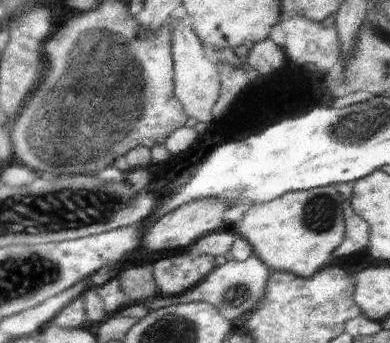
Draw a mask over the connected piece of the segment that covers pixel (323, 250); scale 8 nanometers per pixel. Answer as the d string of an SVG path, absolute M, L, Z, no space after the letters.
M334 184L310 190L289 191L271 202L252 204L240 215L240 221L229 228L250 243L253 253L271 271L286 271L308 278L330 265L332 253L338 245L342 245L346 237L343 205L342 195Z

